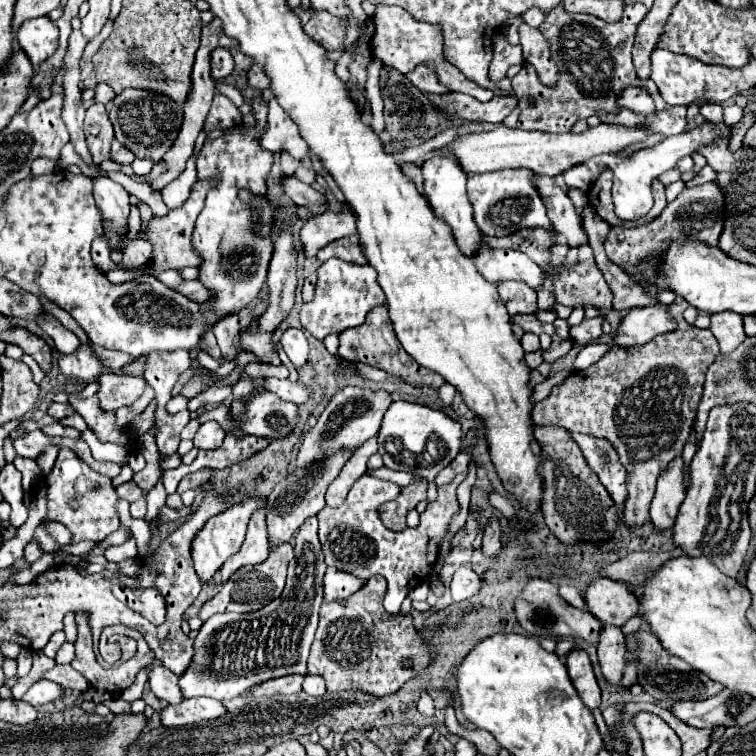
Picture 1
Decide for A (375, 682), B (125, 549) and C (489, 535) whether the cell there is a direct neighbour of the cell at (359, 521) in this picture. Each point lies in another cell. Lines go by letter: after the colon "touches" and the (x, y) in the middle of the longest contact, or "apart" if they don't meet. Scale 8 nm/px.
A: touches (384, 594)
B: apart
C: apart

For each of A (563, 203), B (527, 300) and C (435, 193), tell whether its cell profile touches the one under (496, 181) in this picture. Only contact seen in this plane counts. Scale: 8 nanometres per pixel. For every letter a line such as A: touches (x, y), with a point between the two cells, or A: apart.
A: touches (543, 202)
B: apart
C: touches (472, 208)

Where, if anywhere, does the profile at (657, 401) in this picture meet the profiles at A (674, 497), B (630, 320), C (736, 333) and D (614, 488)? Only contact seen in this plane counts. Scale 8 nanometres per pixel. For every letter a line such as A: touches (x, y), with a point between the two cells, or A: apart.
A: touches (656, 485)
B: touches (657, 335)
C: touches (716, 339)
D: touches (617, 456)

